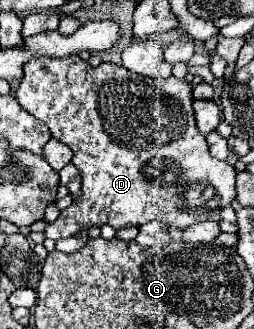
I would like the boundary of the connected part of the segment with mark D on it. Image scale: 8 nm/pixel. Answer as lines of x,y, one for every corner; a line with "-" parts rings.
36,56
24,64
24,76
16,90
16,98
24,110
46,122
56,140
64,142
74,152
72,164
82,174
80,202
72,202
60,212
58,220
44,230
46,238
68,238
82,228
102,224
110,224
118,230
124,226
142,226
150,220
162,220
176,228
188,228
204,220
218,222
220,210
230,206
236,198
236,170
228,162
208,154
206,138
198,132
194,122
192,84
186,80
174,76
166,80
146,78
110,62
102,62
94,68
80,56

